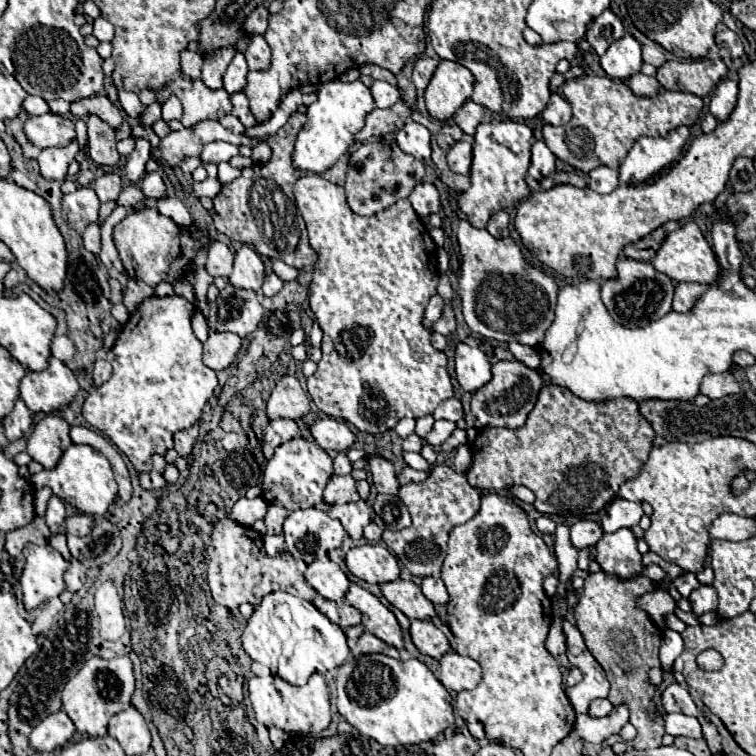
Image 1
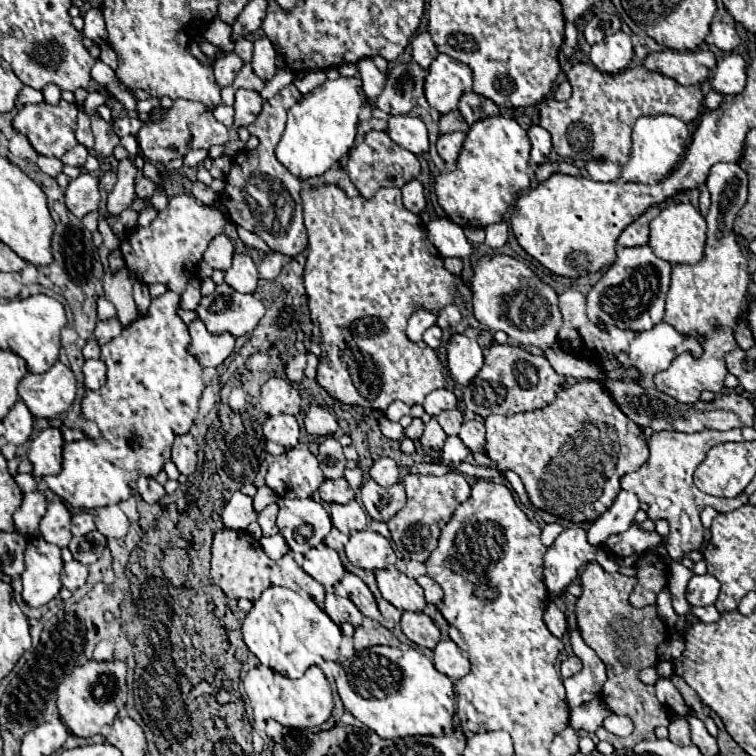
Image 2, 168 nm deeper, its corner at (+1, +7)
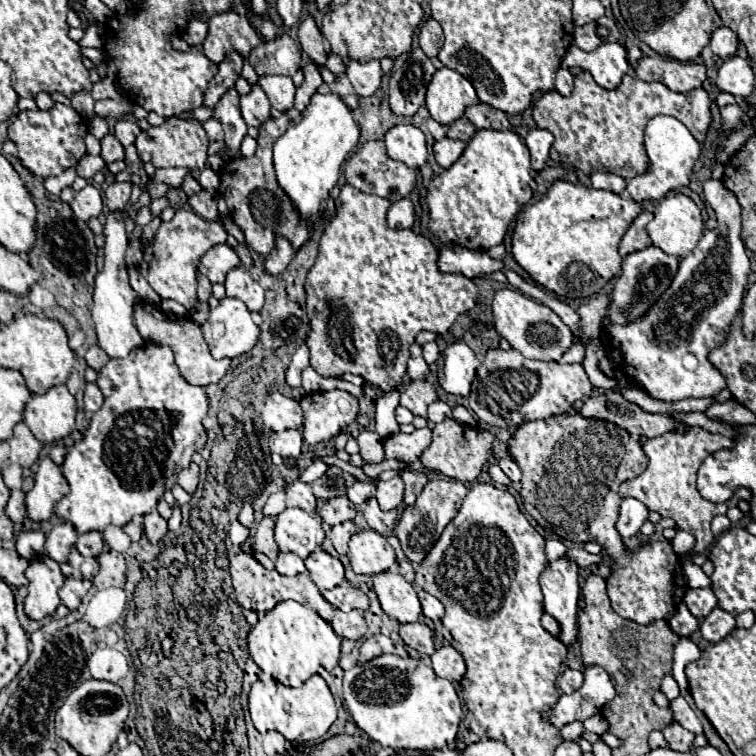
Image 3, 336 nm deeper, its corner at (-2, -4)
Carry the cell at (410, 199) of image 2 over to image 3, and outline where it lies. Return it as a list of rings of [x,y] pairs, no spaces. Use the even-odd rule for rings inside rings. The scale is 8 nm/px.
[[[403,198],[391,204],[391,208],[387,210],[387,226],[389,228],[411,228],[415,220],[415,210],[413,210],[413,202]]]

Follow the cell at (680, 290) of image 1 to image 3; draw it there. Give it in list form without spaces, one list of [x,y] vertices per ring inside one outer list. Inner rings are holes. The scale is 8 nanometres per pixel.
[[[707,180],[703,186],[703,194],[707,204],[717,212],[719,226],[715,230],[705,230],[695,250],[681,260],[669,290],[663,292],[663,296],[639,320],[629,320],[627,324],[613,324],[607,318],[603,318],[605,334],[609,334],[613,348],[621,354],[623,368],[625,370],[629,370],[631,366],[635,368],[633,370],[635,374],[625,372],[627,378],[631,382],[641,384],[645,392],[651,394],[653,398],[661,398],[661,400],[677,402],[683,398],[711,398],[725,388],[725,380],[721,372],[707,360],[707,354],[725,340],[725,332],[731,320],[735,318],[735,314],[739,312],[747,288],[749,258],[745,254],[745,244],[741,240],[741,206],[735,194],[727,190],[721,180]],[[687,356],[693,356],[697,366],[685,366]]]

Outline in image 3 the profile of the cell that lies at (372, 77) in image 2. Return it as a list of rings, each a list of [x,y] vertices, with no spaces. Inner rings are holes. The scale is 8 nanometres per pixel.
[[[347,60],[345,64],[345,76],[353,84],[355,92],[359,96],[373,96],[377,88],[381,86],[381,68],[379,60],[369,60],[367,64],[357,62],[357,60]]]

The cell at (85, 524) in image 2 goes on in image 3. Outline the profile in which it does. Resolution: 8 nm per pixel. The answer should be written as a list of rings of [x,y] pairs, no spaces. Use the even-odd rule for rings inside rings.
[[[85,532],[85,534],[79,534],[77,550],[85,558],[97,558],[103,552],[103,534],[101,532]]]

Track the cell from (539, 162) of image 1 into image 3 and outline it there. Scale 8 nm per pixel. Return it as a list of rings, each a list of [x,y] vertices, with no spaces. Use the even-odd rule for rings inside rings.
[[[535,128],[525,136],[525,144],[531,152],[531,166],[535,170],[543,170],[547,166],[549,150],[553,144],[553,134],[543,130],[543,128]]]

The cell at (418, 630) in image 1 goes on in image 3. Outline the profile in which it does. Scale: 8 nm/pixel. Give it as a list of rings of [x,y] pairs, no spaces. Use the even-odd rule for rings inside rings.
[[[413,622],[413,624],[403,624],[399,630],[399,636],[403,638],[403,642],[411,648],[415,648],[421,654],[433,654],[435,646],[433,646],[433,632],[429,630],[427,624],[421,622]]]

